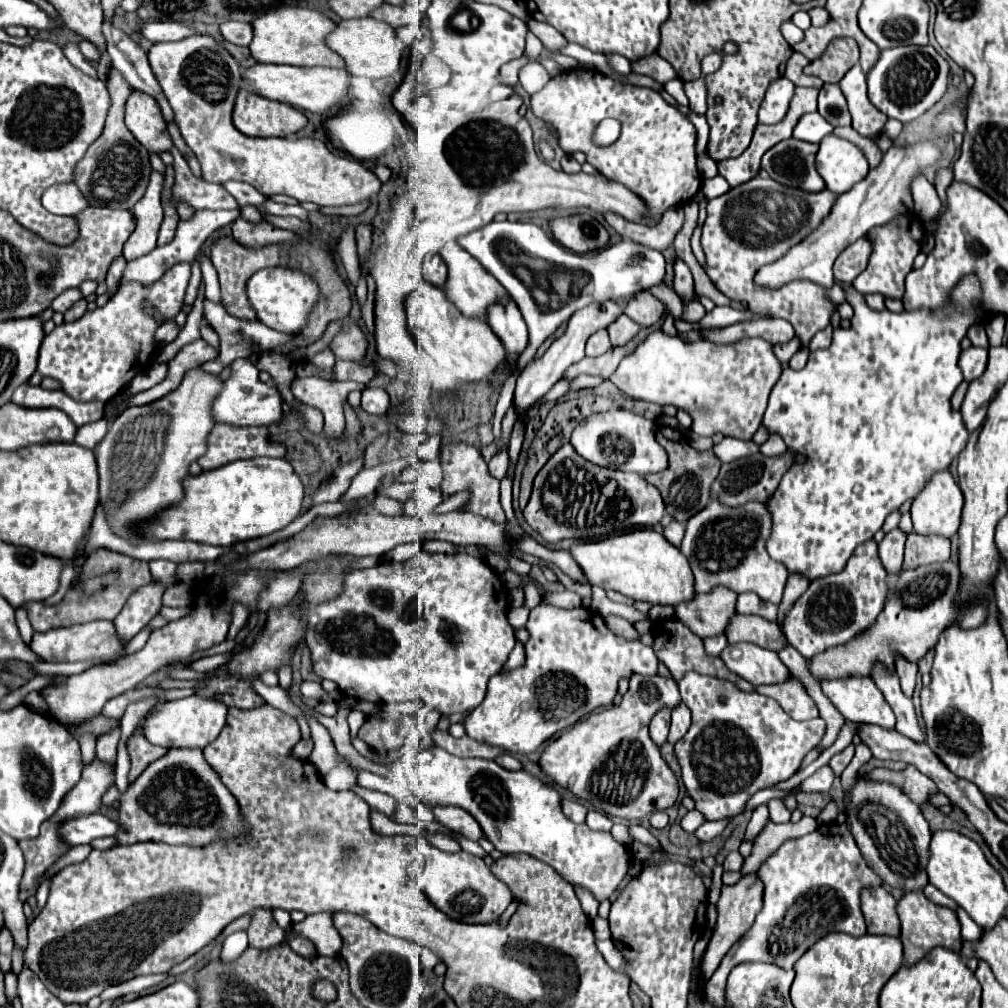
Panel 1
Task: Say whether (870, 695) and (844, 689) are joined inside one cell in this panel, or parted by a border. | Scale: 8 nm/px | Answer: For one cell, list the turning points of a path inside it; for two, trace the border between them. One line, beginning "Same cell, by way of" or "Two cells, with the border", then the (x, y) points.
Same cell, by way of (855, 696)

